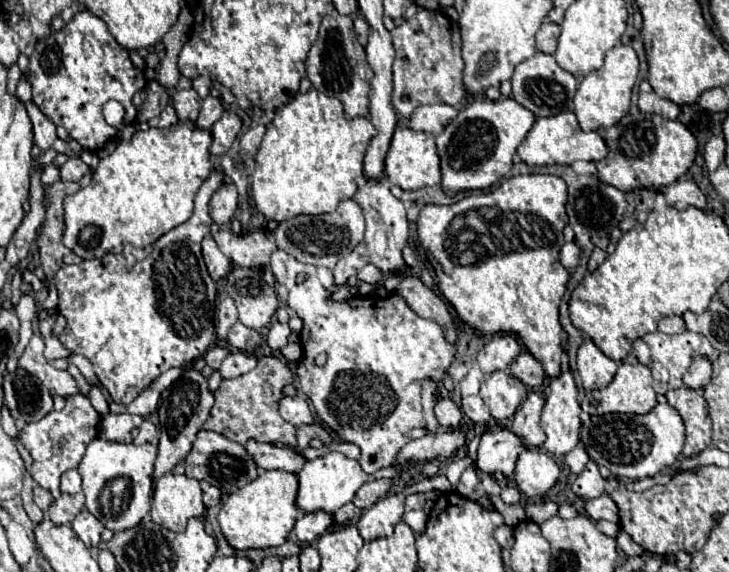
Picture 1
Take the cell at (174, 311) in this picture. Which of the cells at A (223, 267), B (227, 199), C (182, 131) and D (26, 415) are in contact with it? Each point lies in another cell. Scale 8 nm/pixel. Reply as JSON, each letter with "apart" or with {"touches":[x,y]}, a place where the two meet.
{"A":{"touches":[204,261]},"B":{"touches":[210,200]},"C":{"touches":[192,211]},"D":"apart"}

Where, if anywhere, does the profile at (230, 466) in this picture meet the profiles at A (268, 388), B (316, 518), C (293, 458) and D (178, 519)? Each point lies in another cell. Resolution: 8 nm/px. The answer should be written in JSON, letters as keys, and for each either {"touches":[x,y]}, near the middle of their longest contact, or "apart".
{"A":{"touches":[224,436]},"B":"apart","C":{"touches":[251,457]},"D":{"touches":[191,478]}}

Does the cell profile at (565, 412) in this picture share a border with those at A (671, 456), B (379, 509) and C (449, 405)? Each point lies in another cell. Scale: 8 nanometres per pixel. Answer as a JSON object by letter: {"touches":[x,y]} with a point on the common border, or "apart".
{"A":{"touches":[579,433]},"B":"apart","C":"apart"}

